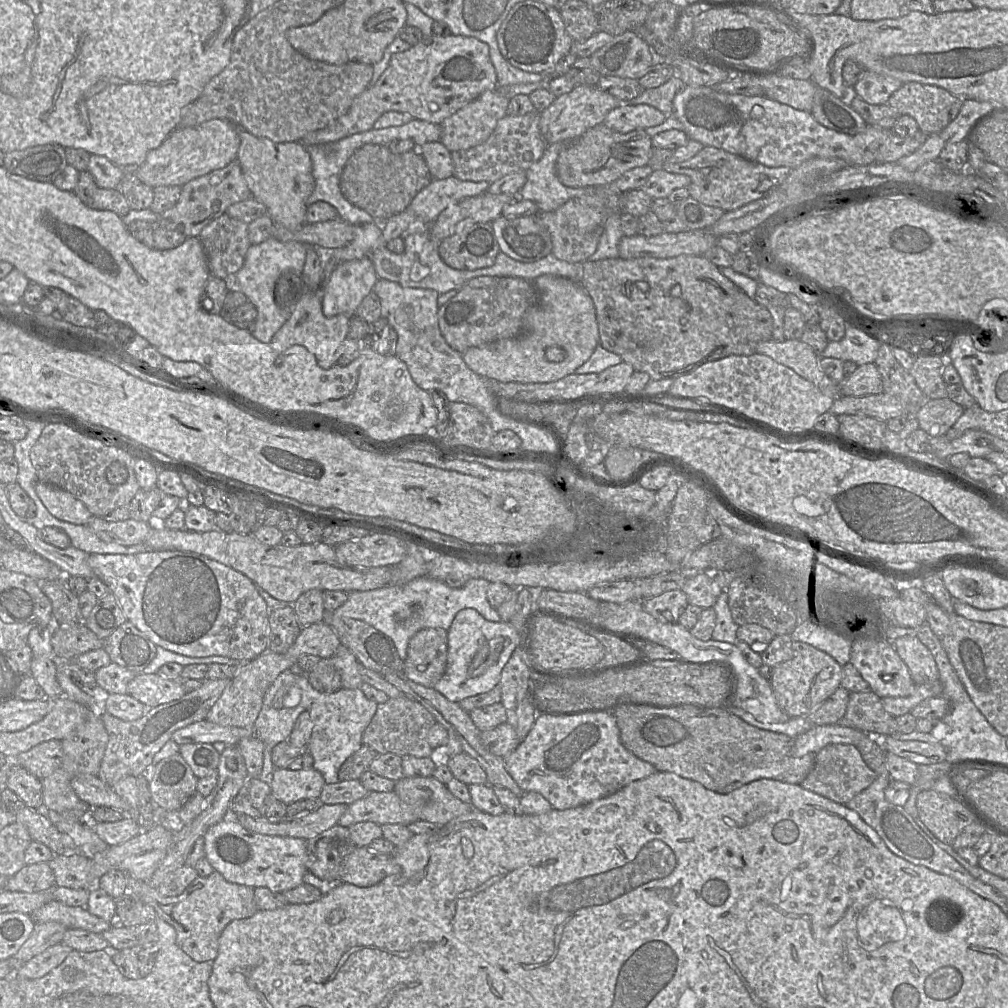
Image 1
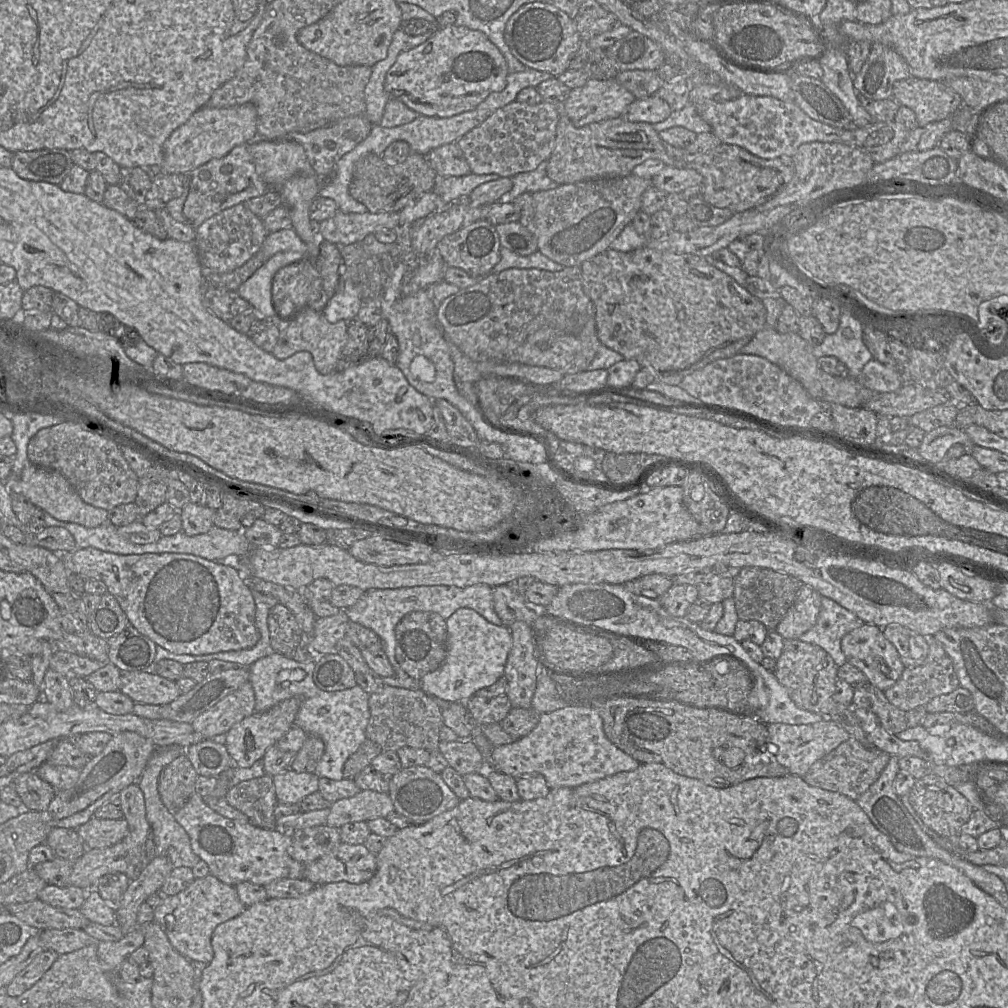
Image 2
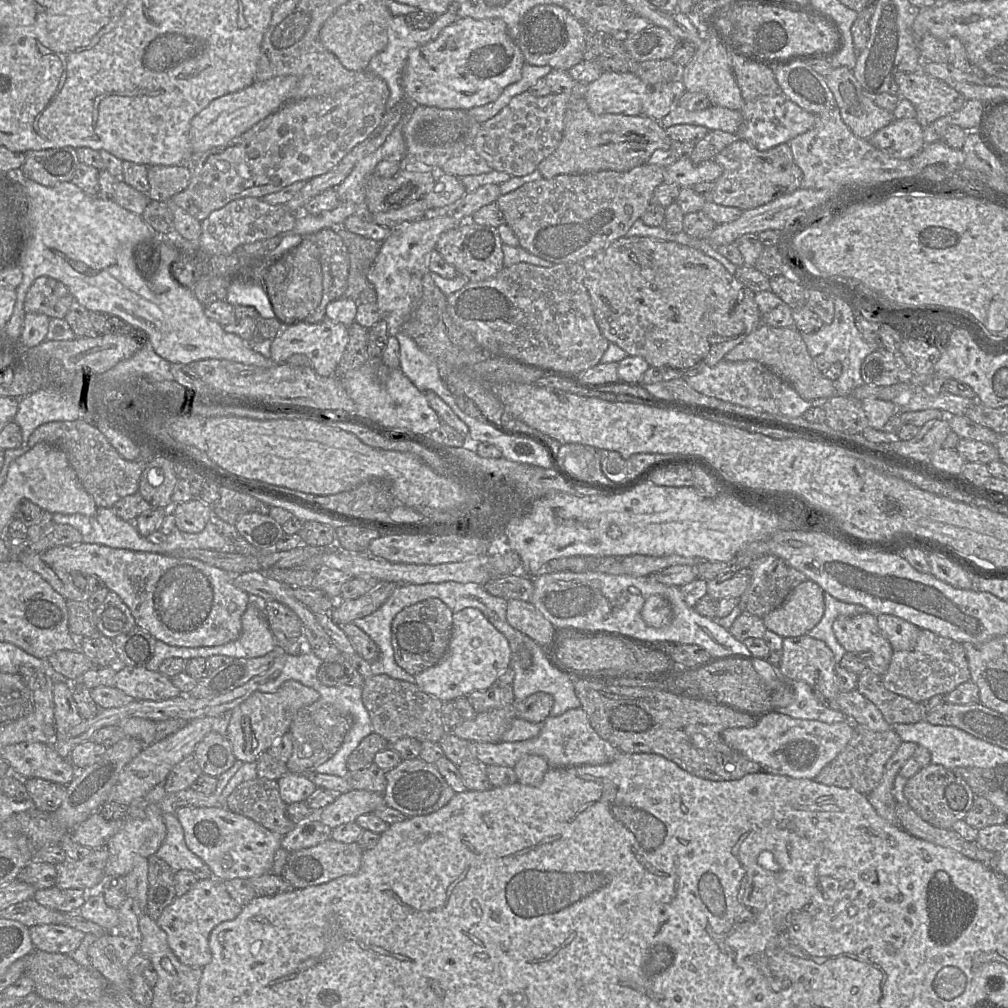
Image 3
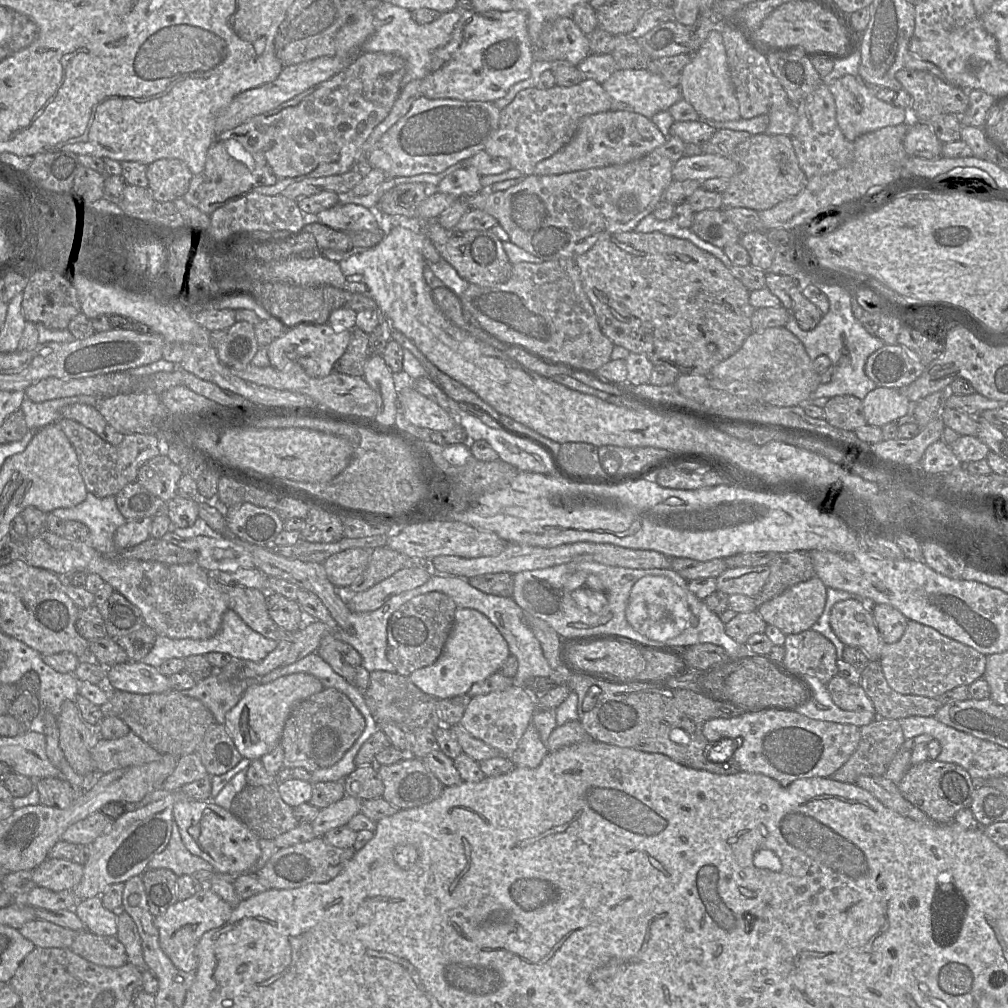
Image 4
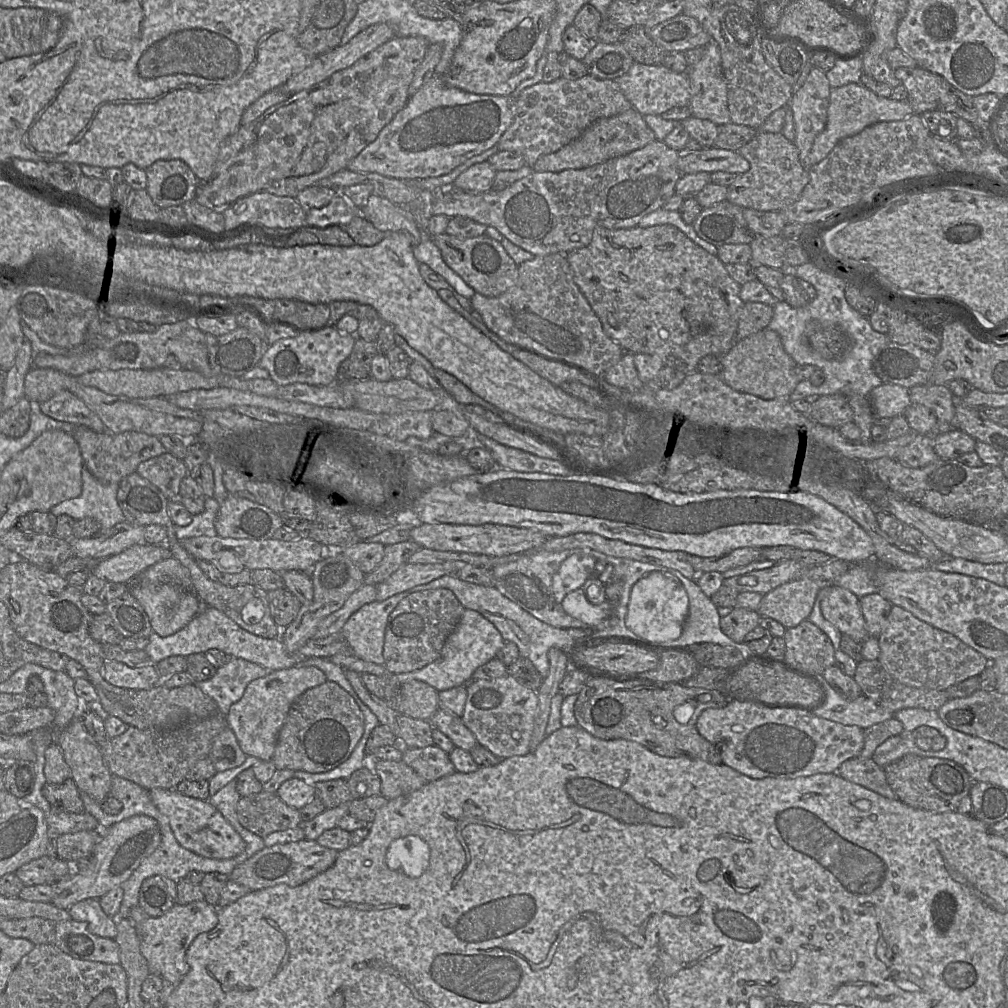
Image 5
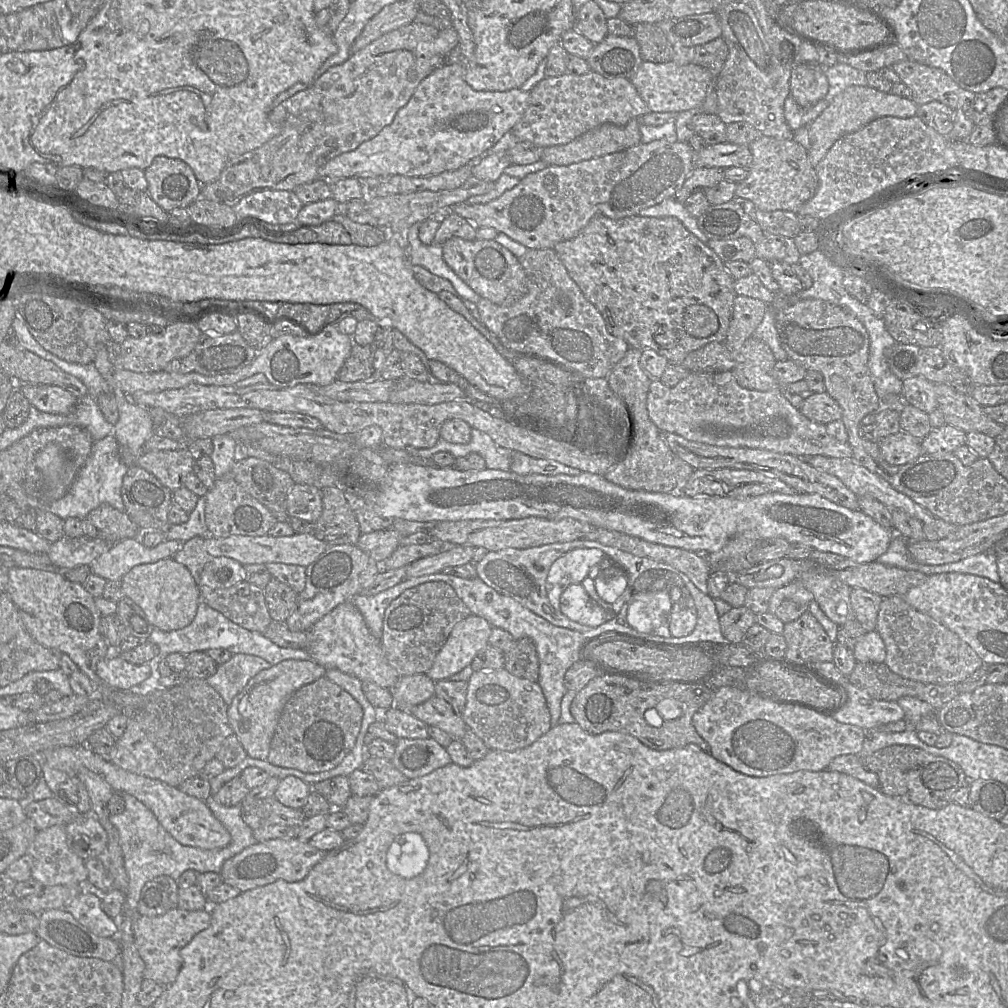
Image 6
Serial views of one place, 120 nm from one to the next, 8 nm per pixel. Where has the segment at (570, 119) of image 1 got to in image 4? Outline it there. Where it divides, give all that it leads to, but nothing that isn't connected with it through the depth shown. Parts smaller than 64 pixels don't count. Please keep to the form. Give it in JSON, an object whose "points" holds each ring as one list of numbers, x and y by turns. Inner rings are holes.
{"points":[[647,69,617,70,601,85,611,98,610,111,635,112,649,119,659,112,667,111,682,99,680,87,670,86,663,80,662,74]]}

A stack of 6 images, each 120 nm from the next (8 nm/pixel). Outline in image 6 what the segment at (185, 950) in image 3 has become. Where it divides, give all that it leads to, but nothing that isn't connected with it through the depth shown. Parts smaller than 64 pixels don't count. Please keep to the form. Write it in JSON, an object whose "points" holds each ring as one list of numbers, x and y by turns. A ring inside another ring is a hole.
{"points":[[177,907,155,917,136,916,133,924,134,943,145,963,144,979,153,980,165,986,172,984,182,968,181,949,210,924,210,909,186,911]]}

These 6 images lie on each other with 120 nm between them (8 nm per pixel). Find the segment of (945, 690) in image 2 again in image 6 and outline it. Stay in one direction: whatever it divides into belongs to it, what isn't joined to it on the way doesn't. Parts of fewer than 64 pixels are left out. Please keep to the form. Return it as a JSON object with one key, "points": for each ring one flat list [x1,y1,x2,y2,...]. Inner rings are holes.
{"points":[[903,595,883,597,876,630,886,647,884,663,894,673,908,679,935,684,958,684,984,662,957,634,910,604]]}

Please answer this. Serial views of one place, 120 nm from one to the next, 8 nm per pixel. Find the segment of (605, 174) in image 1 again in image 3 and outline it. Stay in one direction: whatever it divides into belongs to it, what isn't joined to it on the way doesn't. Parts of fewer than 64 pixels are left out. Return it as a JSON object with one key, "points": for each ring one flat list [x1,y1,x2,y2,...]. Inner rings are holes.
{"points":[[572,97,564,114,562,140,537,169,544,179,604,170,625,172,647,163,655,150,666,151,671,146,672,140,659,121,644,115,595,114,584,97]]}

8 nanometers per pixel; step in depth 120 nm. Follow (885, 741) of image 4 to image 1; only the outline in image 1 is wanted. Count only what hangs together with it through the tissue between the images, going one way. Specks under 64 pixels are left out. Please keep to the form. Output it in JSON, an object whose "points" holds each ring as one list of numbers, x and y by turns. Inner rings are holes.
{"points":[[831,744,816,754,815,765,812,771,800,785,834,802,845,805,866,789,876,777,877,774,866,765,855,745]]}

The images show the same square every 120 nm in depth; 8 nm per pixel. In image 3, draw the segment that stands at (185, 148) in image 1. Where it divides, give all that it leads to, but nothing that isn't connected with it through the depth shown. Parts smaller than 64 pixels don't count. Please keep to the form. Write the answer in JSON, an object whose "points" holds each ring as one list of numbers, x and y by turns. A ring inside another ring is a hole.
{"points":[[277,76,265,81,254,82,242,90,213,100,191,120,189,140,193,154,201,156,212,148,228,143,276,112,287,102,289,92,296,87,297,83,296,76]]}

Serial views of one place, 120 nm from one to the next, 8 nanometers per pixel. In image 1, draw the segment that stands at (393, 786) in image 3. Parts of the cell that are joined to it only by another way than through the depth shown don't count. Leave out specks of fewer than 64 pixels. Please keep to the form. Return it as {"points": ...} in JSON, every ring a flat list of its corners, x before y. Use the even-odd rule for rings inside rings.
{"points":[[434,776,403,777,395,783,394,791,420,820,444,825,475,809,455,797,446,785]]}

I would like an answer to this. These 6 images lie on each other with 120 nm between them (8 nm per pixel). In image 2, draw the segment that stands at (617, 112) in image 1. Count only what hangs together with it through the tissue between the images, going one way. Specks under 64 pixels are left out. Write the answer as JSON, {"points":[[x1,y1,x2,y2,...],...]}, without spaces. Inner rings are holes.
{"points":[[653,94,633,101,620,117,624,117,631,122,656,124,666,120,671,112,669,104]]}

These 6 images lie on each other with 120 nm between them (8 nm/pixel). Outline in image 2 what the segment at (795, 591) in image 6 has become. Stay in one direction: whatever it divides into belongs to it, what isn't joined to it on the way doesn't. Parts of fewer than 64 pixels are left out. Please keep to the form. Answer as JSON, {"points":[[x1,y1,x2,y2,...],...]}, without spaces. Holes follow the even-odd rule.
{"points":[[803,585,794,603,775,628,785,640,799,639,817,622,822,596,812,587]]}

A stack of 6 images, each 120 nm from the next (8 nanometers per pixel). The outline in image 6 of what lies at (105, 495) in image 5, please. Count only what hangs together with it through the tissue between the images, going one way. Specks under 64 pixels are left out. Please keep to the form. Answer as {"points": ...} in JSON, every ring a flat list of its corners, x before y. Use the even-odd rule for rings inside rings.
{"points":[[107,435,103,439,93,442,90,454,79,469,69,491,45,509,64,520,69,517,83,520,90,511,101,504,109,504,119,511,124,511,121,487,127,469,128,466,120,458,120,445,115,436]]}

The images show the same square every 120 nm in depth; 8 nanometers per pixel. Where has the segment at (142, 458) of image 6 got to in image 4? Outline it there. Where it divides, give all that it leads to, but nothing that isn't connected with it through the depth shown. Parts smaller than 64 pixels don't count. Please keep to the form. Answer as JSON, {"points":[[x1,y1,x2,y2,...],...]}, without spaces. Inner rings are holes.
{"points":[[160,454,146,461,138,470,137,481,152,494,165,502,173,499,177,495,178,481,183,472,167,455]]}

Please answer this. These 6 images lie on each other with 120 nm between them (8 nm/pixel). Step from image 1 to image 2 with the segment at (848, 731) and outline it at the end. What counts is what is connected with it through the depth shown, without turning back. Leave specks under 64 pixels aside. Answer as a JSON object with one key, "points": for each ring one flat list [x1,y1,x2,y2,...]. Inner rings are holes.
{"points":[[823,719,813,724,790,725,785,723,772,723,767,725,768,749,769,744,776,747,776,759,779,764,786,767,789,775,805,776,810,767,836,749,849,737,849,733,830,719]]}

